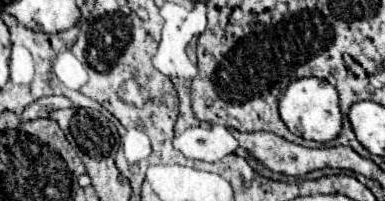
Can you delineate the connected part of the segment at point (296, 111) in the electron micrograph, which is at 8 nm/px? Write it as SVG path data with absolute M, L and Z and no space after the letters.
M308 77L308 79L292 81L278 101L278 111L284 125L294 135L300 135L304 139L326 143L326 141L332 141L342 129L342 113L338 109L338 91L324 79Z

